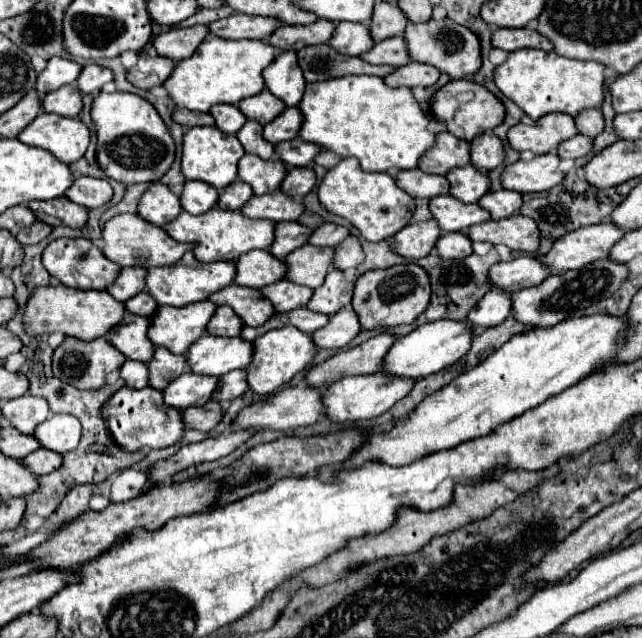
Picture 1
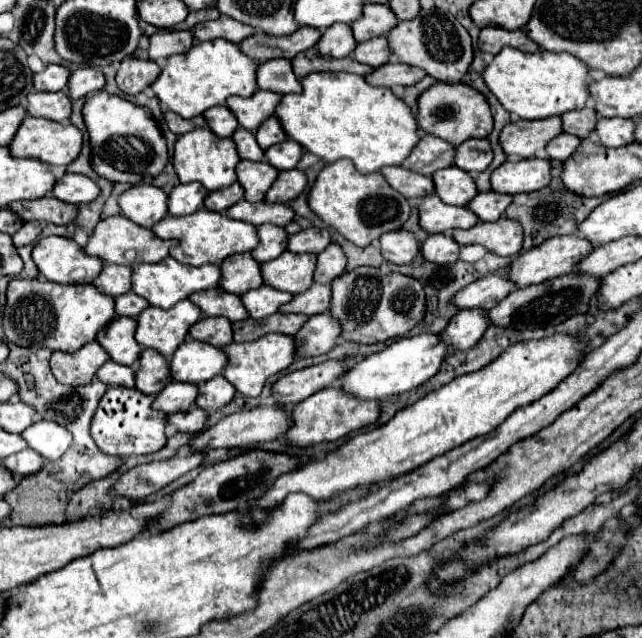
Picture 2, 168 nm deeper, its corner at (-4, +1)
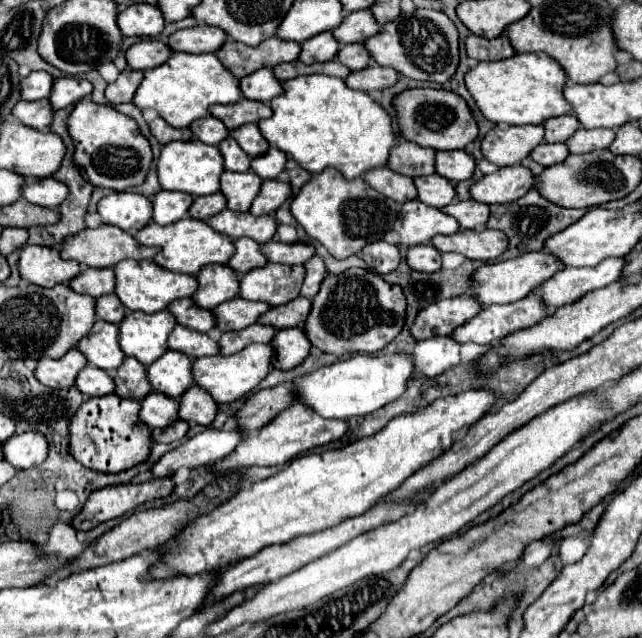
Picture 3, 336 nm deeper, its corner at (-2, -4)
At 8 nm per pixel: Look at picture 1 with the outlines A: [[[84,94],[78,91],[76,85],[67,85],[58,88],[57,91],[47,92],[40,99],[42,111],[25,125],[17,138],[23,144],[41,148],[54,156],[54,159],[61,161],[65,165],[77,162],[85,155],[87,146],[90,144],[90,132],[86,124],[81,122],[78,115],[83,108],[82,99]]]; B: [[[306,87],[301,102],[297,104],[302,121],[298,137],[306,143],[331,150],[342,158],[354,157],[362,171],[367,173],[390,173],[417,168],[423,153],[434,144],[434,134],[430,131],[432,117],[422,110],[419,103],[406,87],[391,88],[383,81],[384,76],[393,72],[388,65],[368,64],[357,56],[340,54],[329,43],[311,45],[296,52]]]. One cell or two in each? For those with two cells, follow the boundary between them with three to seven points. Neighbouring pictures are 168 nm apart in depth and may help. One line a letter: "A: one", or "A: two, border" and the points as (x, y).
A: two, border (41, 111), (59, 115), (77, 117)
B: two, border (382, 78), (372, 74), (347, 74), (306, 83)

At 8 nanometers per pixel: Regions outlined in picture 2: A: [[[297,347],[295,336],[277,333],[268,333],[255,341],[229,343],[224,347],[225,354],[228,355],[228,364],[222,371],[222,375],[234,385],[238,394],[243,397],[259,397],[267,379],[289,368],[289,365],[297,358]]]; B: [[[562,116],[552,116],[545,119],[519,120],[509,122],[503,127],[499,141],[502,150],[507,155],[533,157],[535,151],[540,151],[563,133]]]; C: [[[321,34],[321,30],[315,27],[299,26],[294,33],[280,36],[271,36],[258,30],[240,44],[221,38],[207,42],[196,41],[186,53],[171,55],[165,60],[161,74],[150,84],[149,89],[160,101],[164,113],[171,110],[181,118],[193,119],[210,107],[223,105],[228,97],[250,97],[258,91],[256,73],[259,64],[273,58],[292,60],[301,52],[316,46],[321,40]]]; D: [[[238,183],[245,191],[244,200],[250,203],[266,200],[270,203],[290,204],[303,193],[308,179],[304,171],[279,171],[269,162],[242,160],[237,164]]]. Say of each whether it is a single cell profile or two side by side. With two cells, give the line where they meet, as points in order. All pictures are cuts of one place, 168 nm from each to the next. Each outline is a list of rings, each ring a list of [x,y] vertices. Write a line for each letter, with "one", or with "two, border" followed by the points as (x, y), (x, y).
A: one
B: one
C: two, border (240, 44), (239, 48), (258, 64)
D: two, border (280, 172), (266, 191), (265, 199)

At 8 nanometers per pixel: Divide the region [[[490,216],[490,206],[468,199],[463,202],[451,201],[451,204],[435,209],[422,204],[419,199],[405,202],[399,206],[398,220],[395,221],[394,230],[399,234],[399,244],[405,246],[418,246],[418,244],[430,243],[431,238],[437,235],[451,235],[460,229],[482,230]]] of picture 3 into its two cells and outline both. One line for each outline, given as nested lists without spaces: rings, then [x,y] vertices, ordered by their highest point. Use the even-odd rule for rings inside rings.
[[[419,199],[399,206],[398,220],[394,230],[399,234],[399,244],[418,246],[430,243],[437,235],[451,235],[460,230],[455,218],[444,214],[441,209],[422,204]]]
[[[454,199],[451,204],[443,206],[441,212],[455,218],[460,229],[482,230],[489,219],[490,206],[472,199],[463,202]]]

